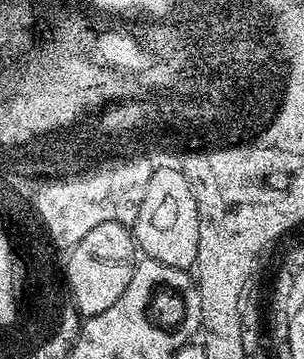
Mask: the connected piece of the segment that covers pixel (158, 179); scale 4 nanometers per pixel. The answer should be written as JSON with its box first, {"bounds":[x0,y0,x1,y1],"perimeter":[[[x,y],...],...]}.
{"bounds":[132,167,200,270],"perimeter":[[[177,167],[155,168],[148,179],[148,191],[144,191],[144,203],[132,226],[134,239],[139,250],[142,249],[151,261],[159,261],[168,267],[189,270],[194,265],[196,251],[200,243],[200,219],[196,211],[196,199],[188,179]]]}

